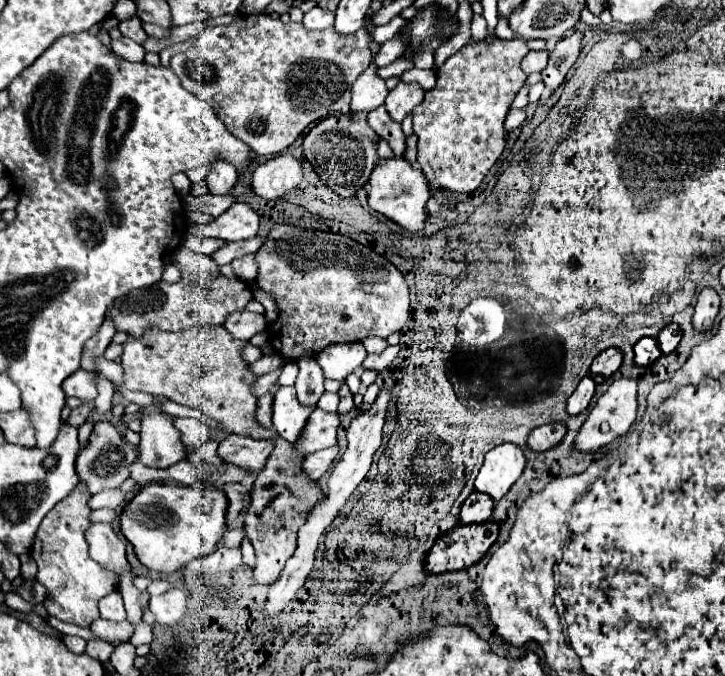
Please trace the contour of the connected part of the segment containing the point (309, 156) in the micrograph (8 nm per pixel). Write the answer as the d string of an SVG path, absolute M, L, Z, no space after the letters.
M349 113L349 115L329 115L321 119L303 141L305 159L315 167L317 175L325 185L337 191L341 197L355 195L369 179L377 157L377 133L367 123L367 113Z

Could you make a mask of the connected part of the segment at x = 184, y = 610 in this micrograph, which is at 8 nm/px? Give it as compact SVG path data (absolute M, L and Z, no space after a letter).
M169 589L161 595L151 597L149 609L155 615L155 623L159 625L177 625L189 615L187 593L181 589Z

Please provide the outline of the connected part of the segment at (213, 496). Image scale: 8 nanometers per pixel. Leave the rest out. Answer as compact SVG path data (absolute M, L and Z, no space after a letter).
M149 483L145 485L123 509L121 513L121 531L129 539L129 543L135 547L135 553L139 561L153 571L159 573L173 573L187 563L191 563L197 557L205 557L217 549L219 541L223 539L227 525L225 525L225 509L227 509L227 497L221 489L209 487L203 489L201 485L183 487L183 485L161 485L161 483Z

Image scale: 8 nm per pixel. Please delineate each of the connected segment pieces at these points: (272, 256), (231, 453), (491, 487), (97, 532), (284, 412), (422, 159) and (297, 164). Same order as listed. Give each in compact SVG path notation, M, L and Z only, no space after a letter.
M275 225L267 235L261 249L255 253L259 263L257 287L271 293L277 303L277 319L267 327L269 345L273 353L287 361L299 361L303 357L317 357L321 349L335 343L359 343L365 337L383 337L401 331L409 319L409 287L405 275L383 255L361 249L361 243L337 235L321 233L313 229L299 229L291 225Z
M231 433L219 443L217 453L227 463L235 463L253 473L259 473L265 467L271 449L273 441L257 441L253 437L241 437Z
M497 445L485 455L485 463L475 479L475 491L489 495L493 501L499 501L519 479L523 467L525 457L517 445Z
M91 523L91 527L85 533L85 539L89 543L89 553L95 561L99 561L115 573L127 569L125 543L117 537L111 523Z
M277 385L273 393L273 427L283 439L295 443L311 411L313 407L305 407L297 401L295 387Z
M485 35L485 39L483 39L483 41L467 43L461 51L457 51L457 53L455 53L453 57L449 57L441 67L437 67L437 69L435 69L437 85L435 85L433 89L429 89L429 91L425 93L423 103L421 103L419 107L415 107L415 109L413 109L413 131L415 131L415 133L417 133L417 137L419 137L419 143L417 143L417 153L419 153L419 157L417 157L417 161L419 161L419 165L421 165L423 175L427 177L427 181L429 181L431 185L433 185L433 183L437 183L441 189L451 191L451 193L471 193L471 191L475 191L475 189L481 185L483 177L489 173L489 169L495 165L495 161L501 157L501 153L503 153L503 149L505 149L505 141L507 141L505 117L507 117L507 113L509 113L509 109L511 109L511 103L513 103L515 95L517 95L517 93L519 93L519 89L525 85L527 75L521 71L519 63L521 63L521 59L527 55L527 51L529 51L529 49L527 49L527 43L525 43L525 41L521 41L521 39L503 41L503 39L499 39L499 37L489 37L489 35Z
M293 153L277 155L261 163L253 173L253 191L265 199L277 199L301 183L301 157Z

